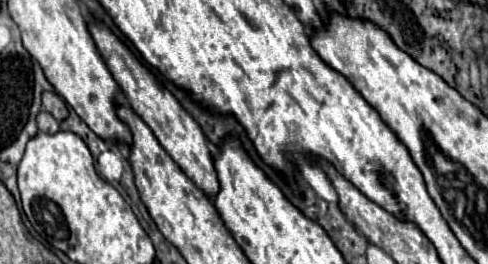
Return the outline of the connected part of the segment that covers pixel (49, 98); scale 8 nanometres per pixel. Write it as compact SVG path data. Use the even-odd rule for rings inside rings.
M44 92L42 94L42 106L60 122L68 116L68 108L64 104L64 100L56 94L56 92Z

